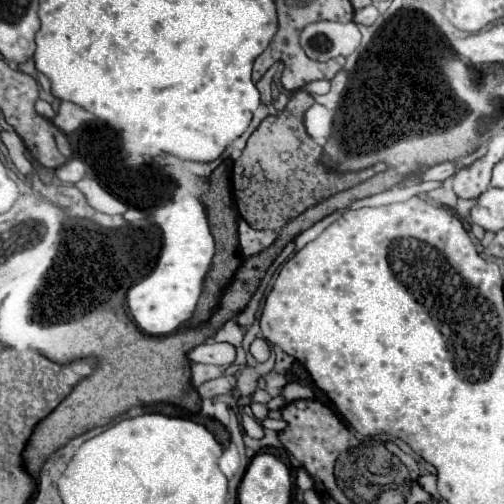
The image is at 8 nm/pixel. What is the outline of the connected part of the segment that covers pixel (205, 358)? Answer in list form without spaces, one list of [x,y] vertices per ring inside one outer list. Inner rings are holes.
[[[226,342],[199,345],[187,353],[190,364],[231,365],[235,357],[236,349],[233,349],[233,346]]]

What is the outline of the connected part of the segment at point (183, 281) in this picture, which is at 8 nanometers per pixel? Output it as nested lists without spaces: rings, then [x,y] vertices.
[[[195,197],[165,203],[151,215],[163,231],[163,249],[155,269],[127,291],[127,309],[143,333],[163,337],[193,317],[203,291],[203,279],[215,255],[215,239],[207,223],[205,206]]]

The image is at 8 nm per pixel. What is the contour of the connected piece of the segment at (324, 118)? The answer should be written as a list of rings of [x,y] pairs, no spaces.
[[[313,105],[307,113],[305,113],[305,127],[307,133],[315,139],[315,143],[319,143],[321,147],[327,143],[327,137],[331,135],[331,125],[333,125],[333,113],[327,111],[323,105]]]

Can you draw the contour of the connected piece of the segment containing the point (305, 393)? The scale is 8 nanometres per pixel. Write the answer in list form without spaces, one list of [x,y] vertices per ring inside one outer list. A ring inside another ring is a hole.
[[[287,383],[285,389],[283,389],[283,397],[289,403],[297,401],[297,399],[313,399],[313,391],[305,385],[299,385],[299,383]]]

